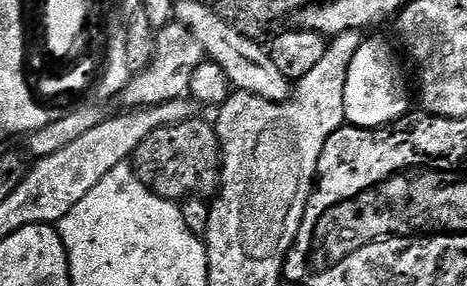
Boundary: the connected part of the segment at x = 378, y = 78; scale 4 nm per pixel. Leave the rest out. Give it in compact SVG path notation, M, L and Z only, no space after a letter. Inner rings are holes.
M385 38L362 41L345 77L346 123L365 130L379 130L400 122L409 113L409 78L396 48Z

